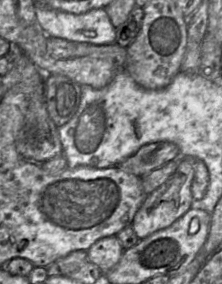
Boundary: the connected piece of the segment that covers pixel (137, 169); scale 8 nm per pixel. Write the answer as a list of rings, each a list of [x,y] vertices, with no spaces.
[[[168,141],[154,142],[142,146],[136,153],[121,162],[117,167],[138,177],[179,158],[176,144]]]

